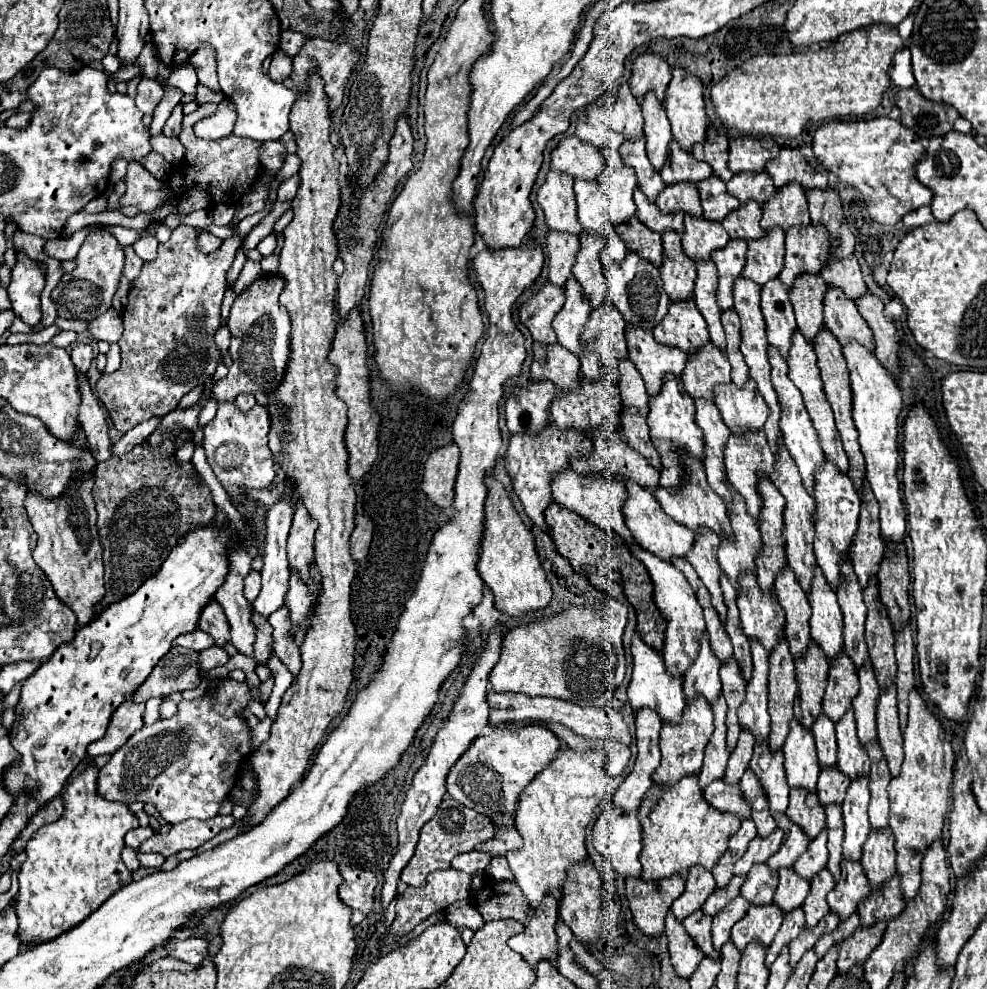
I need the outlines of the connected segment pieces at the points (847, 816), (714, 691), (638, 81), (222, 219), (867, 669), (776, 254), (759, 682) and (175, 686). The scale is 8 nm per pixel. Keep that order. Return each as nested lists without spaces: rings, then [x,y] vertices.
[[[856,777],[848,791],[846,799],[842,803],[844,807],[844,857],[858,861],[862,857],[862,845],[868,839],[870,833],[870,821],[868,821],[868,777]]]
[[[706,631],[698,637],[698,643],[700,651],[694,663],[684,673],[684,695],[690,701],[696,693],[702,693],[708,701],[714,701],[722,691],[722,683],[718,677],[720,661],[710,647],[710,637],[706,635]]]
[[[644,53],[632,63],[630,89],[638,99],[642,99],[648,91],[654,91],[662,101],[670,79],[672,79],[672,73],[666,59],[656,53]]]
[[[215,205],[213,209],[213,223],[217,226],[227,226],[231,222],[235,209],[233,205]]]
[[[870,659],[858,669],[858,677],[860,677],[860,691],[852,699],[852,707],[856,713],[858,737],[862,745],[866,745],[876,739],[876,705],[878,705],[878,693],[880,693]]]
[[[772,227],[766,231],[762,239],[754,239],[748,243],[746,267],[742,277],[764,285],[766,281],[778,277],[784,263],[784,231],[780,227]]]
[[[750,639],[752,645],[752,677],[746,685],[746,699],[738,709],[740,727],[750,729],[754,737],[768,737],[770,715],[768,715],[768,653],[764,645]]]
[[[174,645],[166,653],[150,677],[132,695],[134,703],[146,703],[152,697],[168,697],[170,693],[182,693],[200,685],[198,653]]]

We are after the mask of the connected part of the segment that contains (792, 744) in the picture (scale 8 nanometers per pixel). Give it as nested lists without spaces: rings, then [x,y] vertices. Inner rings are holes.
[[[796,717],[790,721],[790,733],[782,751],[786,759],[784,767],[790,787],[814,789],[820,771],[814,735],[810,729],[802,727],[802,723]]]

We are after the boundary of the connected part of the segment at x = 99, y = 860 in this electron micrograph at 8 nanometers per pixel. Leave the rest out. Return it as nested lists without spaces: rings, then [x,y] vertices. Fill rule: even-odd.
[[[88,763],[84,773],[76,777],[64,791],[66,811],[64,815],[52,823],[40,827],[34,837],[26,845],[28,859],[22,863],[22,871],[18,875],[18,895],[16,895],[16,917],[18,917],[18,939],[26,947],[34,947],[42,941],[50,941],[64,931],[70,931],[80,921],[84,921],[90,913],[94,913],[106,899],[110,899],[120,887],[132,881],[130,871],[126,869],[120,853],[124,849],[124,835],[138,827],[138,819],[128,809],[126,803],[110,803],[98,797],[96,791],[98,769]]]

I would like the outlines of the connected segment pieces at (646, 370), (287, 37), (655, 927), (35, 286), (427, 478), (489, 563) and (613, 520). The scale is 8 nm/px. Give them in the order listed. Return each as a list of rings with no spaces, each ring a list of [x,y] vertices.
[[[632,323],[626,325],[626,345],[628,359],[636,365],[636,369],[644,377],[648,395],[656,395],[660,391],[662,377],[666,373],[682,375],[682,369],[688,359],[686,351],[658,343],[652,337],[650,329],[642,329]]]
[[[289,29],[283,30],[280,34],[279,48],[293,57],[308,39],[310,39],[308,33],[295,32]]]
[[[672,875],[670,879],[662,879],[658,883],[636,877],[626,879],[626,897],[634,915],[634,923],[650,937],[664,931],[664,917],[682,893],[684,879],[680,875]]]
[[[18,249],[16,265],[12,269],[12,281],[8,285],[8,297],[14,315],[20,317],[30,327],[34,327],[42,317],[40,293],[44,285],[46,285],[44,271],[32,259],[28,259],[22,249]]]
[[[450,443],[432,451],[424,465],[422,489],[428,495],[428,499],[442,509],[452,505],[458,461],[460,461],[458,445]]]
[[[486,477],[488,497],[486,497],[486,521],[484,521],[484,539],[480,547],[478,571],[484,583],[494,593],[494,607],[512,617],[522,617],[526,613],[540,611],[548,607],[552,599],[552,589],[546,581],[546,573],[538,561],[534,537],[522,523],[512,501],[508,499],[504,487],[494,477]]]
[[[566,469],[552,477],[552,495],[554,495],[554,501],[560,503],[562,507],[568,507],[570,511],[586,517],[586,521],[596,523],[600,529],[610,529],[610,531],[618,533],[628,545],[632,543],[632,535],[630,535],[630,531],[624,523],[624,515],[622,515],[622,503],[626,501],[624,483],[614,481],[608,475],[584,477],[572,469]]]

